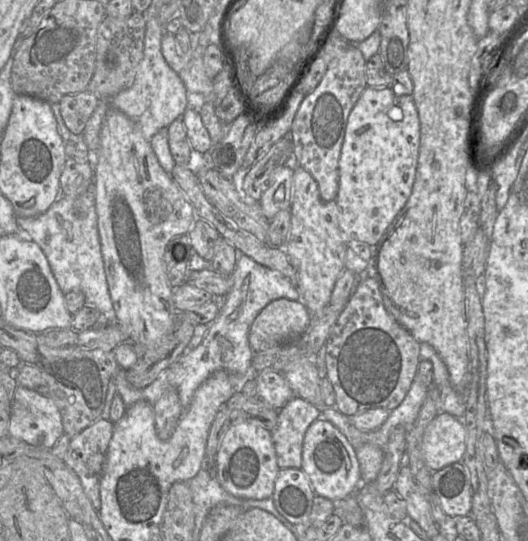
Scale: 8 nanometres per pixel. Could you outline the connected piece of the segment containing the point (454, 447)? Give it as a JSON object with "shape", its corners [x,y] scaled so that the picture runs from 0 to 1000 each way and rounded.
{"shape":[[[845,762],[830,763],[805,793],[799,810],[799,841],[809,863],[824,872],[850,858],[875,854],[881,834],[883,791],[875,774]]]}

